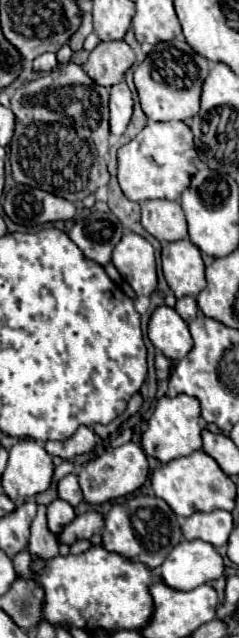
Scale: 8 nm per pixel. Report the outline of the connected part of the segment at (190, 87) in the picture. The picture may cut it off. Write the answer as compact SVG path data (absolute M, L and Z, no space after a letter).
M185 41L159 43L135 69L135 87L143 113L151 121L187 121L199 111L201 85L209 73L209 61L197 55Z

